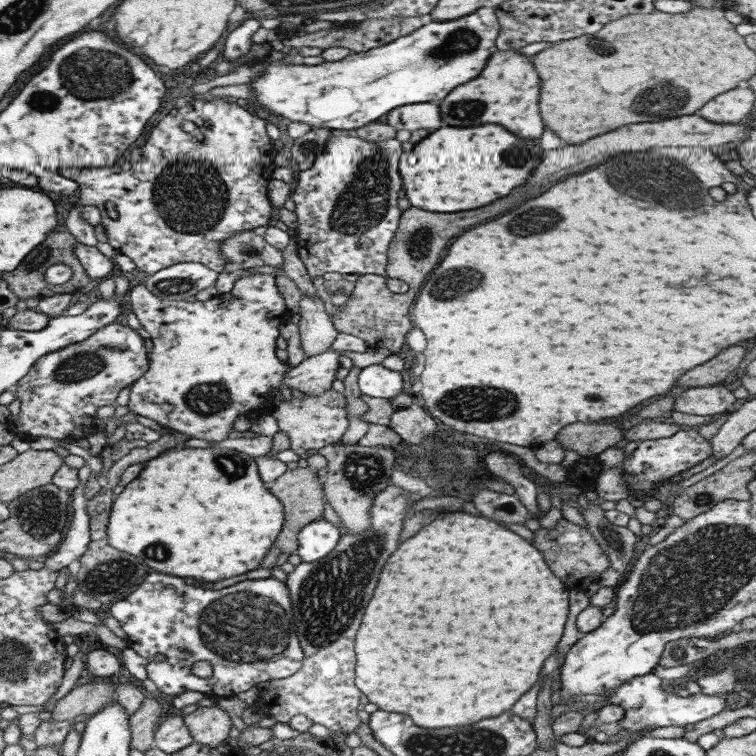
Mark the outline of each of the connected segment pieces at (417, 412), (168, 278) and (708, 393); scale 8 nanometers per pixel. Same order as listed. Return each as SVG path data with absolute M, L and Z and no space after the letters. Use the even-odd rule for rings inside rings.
M413 403L404 409L395 409L390 415L388 427L401 438L421 445L424 440L438 439L437 424L424 407Z
M179 262L147 276L143 283L147 291L159 299L186 300L187 296L213 286L217 275L199 262Z
M723 384L691 388L673 401L673 410L687 416L712 419L735 402L732 388Z

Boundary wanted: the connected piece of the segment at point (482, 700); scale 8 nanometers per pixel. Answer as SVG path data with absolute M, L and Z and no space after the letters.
M461 510L453 513L441 512L441 514L445 516L423 526L415 536L401 542L399 548L387 558L379 574L379 584L375 586L373 596L369 604L365 606L361 626L355 634L355 658L357 660L355 660L354 685L367 698L367 702L375 704L379 710L407 714L413 720L413 724L421 728L469 726L483 718L493 718L509 710L515 704L515 700L521 694L525 694L537 680L543 660L551 654L555 644L561 640L563 624L567 618L567 590L561 586L557 578L553 578L541 554L533 546L529 546L517 534L501 528L499 524L463 514Z

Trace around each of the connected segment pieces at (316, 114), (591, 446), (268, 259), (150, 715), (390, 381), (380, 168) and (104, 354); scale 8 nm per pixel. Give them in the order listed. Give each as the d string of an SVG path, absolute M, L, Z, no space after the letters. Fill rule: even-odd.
M485 4L467 16L441 22L430 21L407 35L393 39L393 42L370 48L365 52L351 52L339 61L323 61L311 66L299 61L293 64L269 62L260 75L247 83L253 89L253 98L242 104L252 112L263 108L269 114L281 116L291 122L303 122L311 125L311 128L353 132L364 124L382 120L389 110L397 106L432 100L440 101L455 86L473 80L481 72L489 54L496 51L497 33L499 33L499 24L495 16L495 8Z
M569 424L563 426L553 440L561 444L564 451L576 452L580 458L595 458L601 452L613 447L623 438L623 430L609 424Z
M251 230L237 232L219 244L219 251L227 257L223 272L248 269L253 266L273 266L274 274L283 274L281 251L267 244Z
M158 696L153 698L143 698L139 708L128 716L130 748L135 748L139 752L145 752L153 747L152 739L154 738L155 726L157 726L157 716L165 707L165 700Z
M380 364L361 368L357 378L361 395L371 398L393 398L402 392L403 382L399 371L389 370Z
M353 133L333 134L325 141L321 154L312 161L312 166L297 173L297 184L288 198L295 203L297 257L309 277L322 276L325 272L383 275L387 264L386 252L400 219L397 192L402 186L398 171L398 160L402 154L401 142L395 137L376 143Z
M121 324L103 326L81 342L43 356L29 368L28 374L12 390L20 403L13 436L23 439L47 436L59 440L87 438L95 432L93 420L96 410L102 406L114 405L119 391L137 381L147 369L148 352L143 346L142 338L134 330Z

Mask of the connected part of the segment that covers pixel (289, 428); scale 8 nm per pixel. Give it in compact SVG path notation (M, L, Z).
M331 389L319 396L303 395L301 399L291 396L289 401L274 401L269 415L277 420L277 431L285 432L289 438L290 449L299 456L308 449L317 451L340 442L339 438L347 430L348 424L345 404L344 396Z

